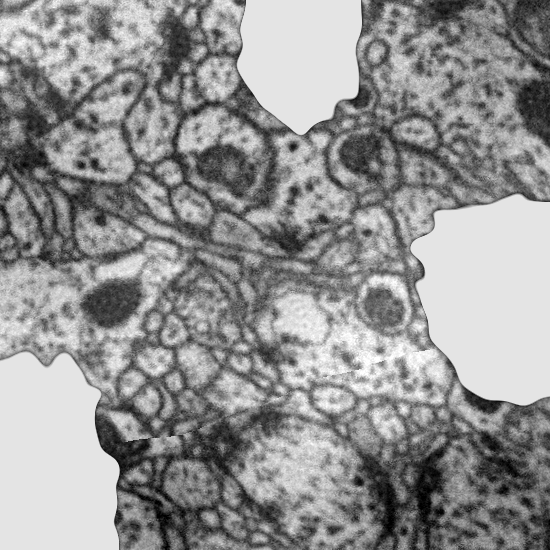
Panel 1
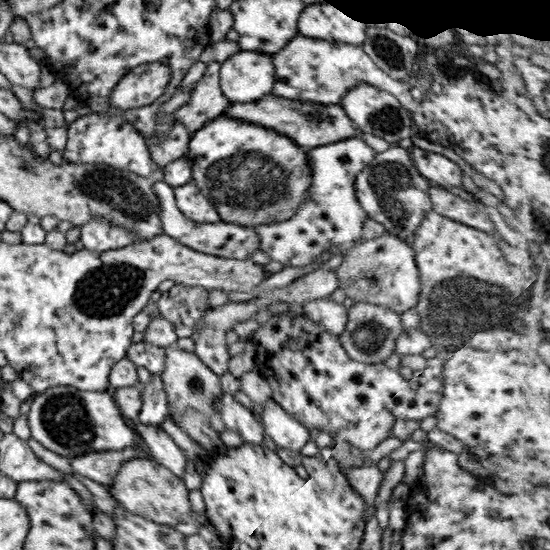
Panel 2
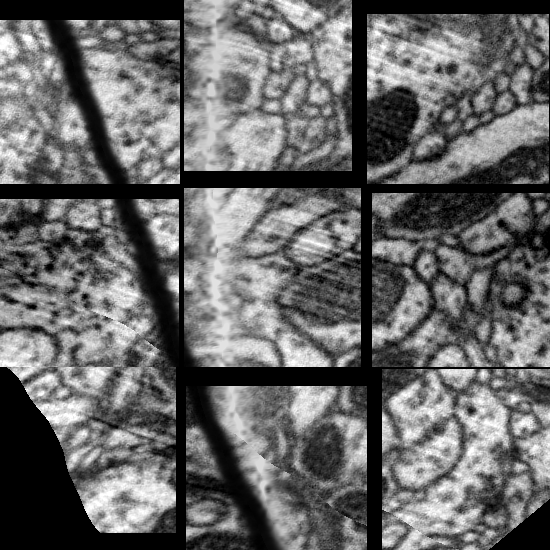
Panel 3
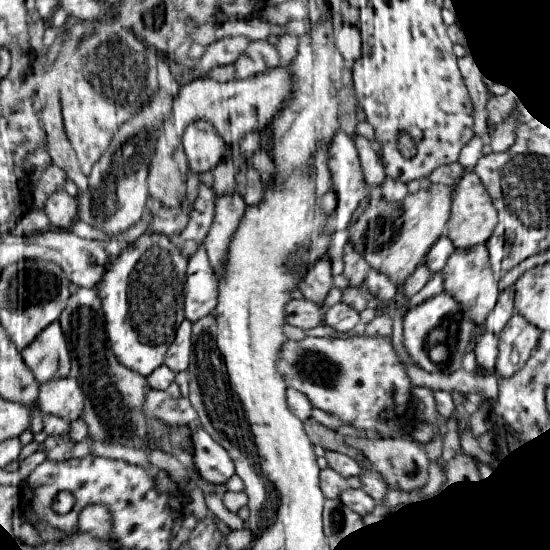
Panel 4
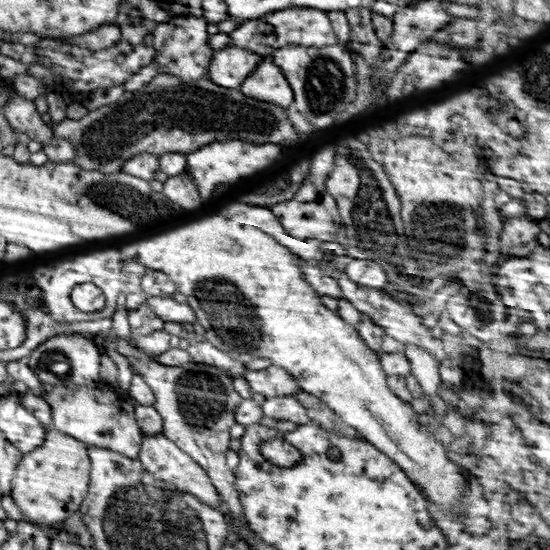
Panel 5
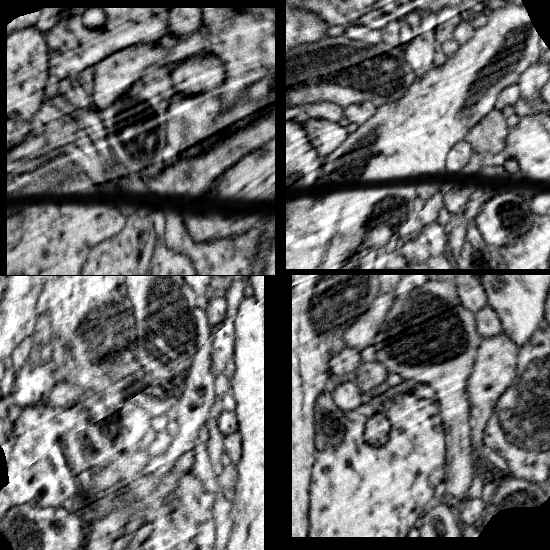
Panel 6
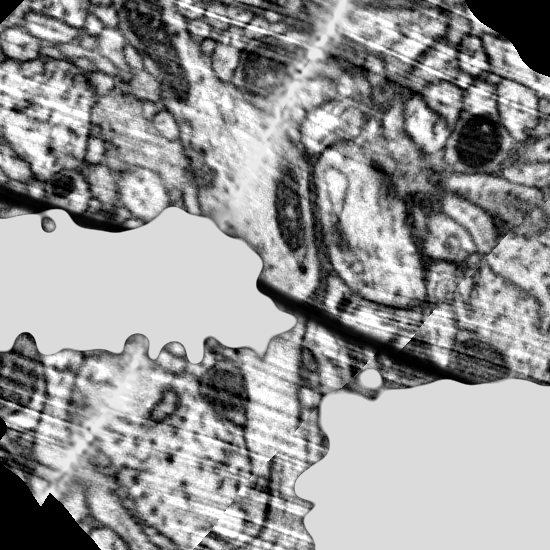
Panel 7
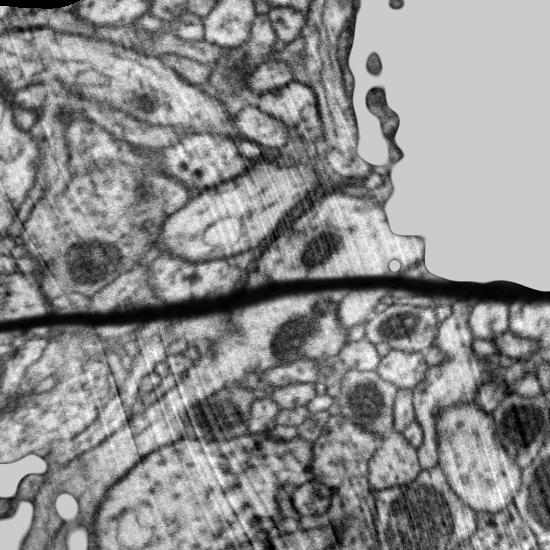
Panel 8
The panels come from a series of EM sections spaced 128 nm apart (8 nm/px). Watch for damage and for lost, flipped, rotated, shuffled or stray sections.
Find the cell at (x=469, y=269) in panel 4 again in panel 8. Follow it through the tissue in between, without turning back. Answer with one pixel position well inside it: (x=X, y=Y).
(x=460, y=375)

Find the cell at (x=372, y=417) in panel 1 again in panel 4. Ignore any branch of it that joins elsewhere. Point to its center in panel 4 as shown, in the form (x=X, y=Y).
(x=234, y=108)

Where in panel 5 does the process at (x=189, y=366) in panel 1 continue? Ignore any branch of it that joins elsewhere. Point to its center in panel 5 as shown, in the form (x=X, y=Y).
(x=197, y=402)

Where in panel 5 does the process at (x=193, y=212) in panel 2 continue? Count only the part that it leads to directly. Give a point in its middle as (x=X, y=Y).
(x=182, y=191)

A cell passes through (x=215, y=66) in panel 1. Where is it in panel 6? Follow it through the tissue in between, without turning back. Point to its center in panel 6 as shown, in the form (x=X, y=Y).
(x=196, y=75)

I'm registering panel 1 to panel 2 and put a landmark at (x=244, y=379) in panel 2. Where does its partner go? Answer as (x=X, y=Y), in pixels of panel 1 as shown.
(x=263, y=368)

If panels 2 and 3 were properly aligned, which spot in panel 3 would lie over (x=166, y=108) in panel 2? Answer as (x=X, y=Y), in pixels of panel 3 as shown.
(x=479, y=293)

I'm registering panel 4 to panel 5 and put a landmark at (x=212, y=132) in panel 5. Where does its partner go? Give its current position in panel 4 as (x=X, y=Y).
(x=117, y=366)

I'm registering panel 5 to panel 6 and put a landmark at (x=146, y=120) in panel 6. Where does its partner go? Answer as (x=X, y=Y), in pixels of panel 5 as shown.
(x=303, y=76)

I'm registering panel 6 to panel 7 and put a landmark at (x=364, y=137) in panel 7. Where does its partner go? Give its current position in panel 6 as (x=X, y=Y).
(x=253, y=149)

